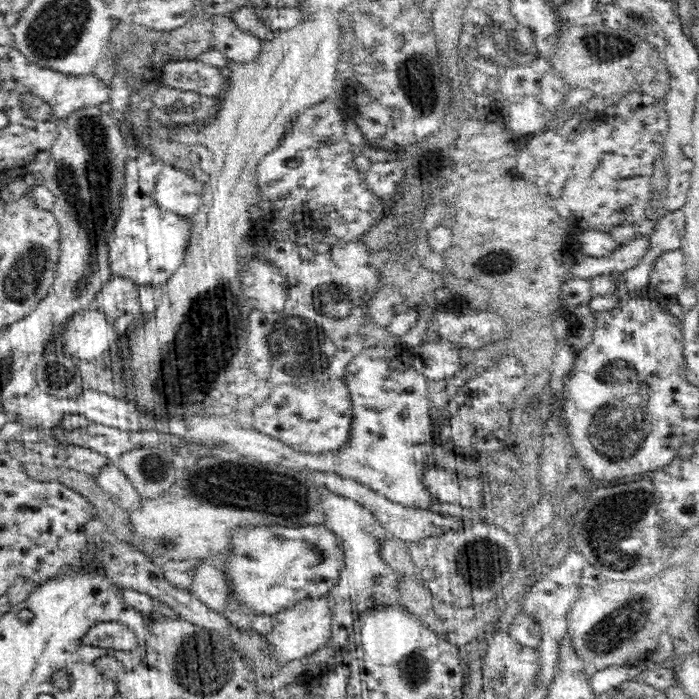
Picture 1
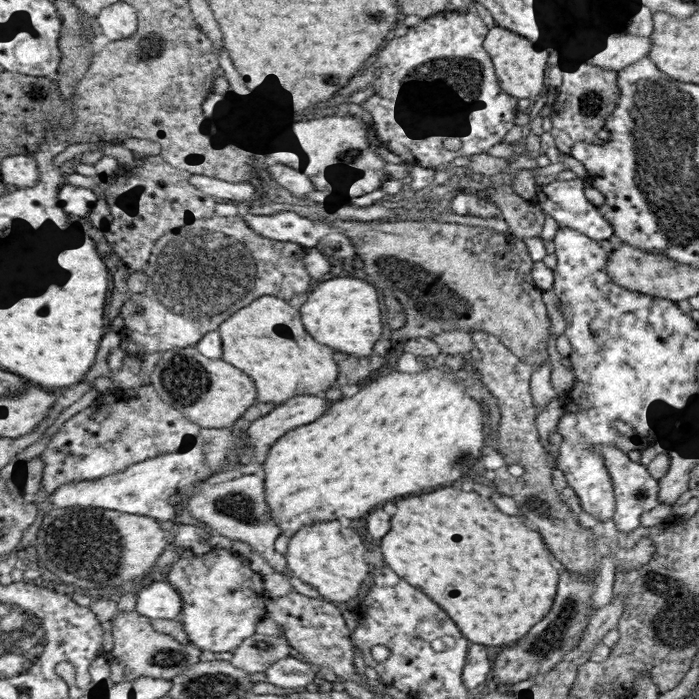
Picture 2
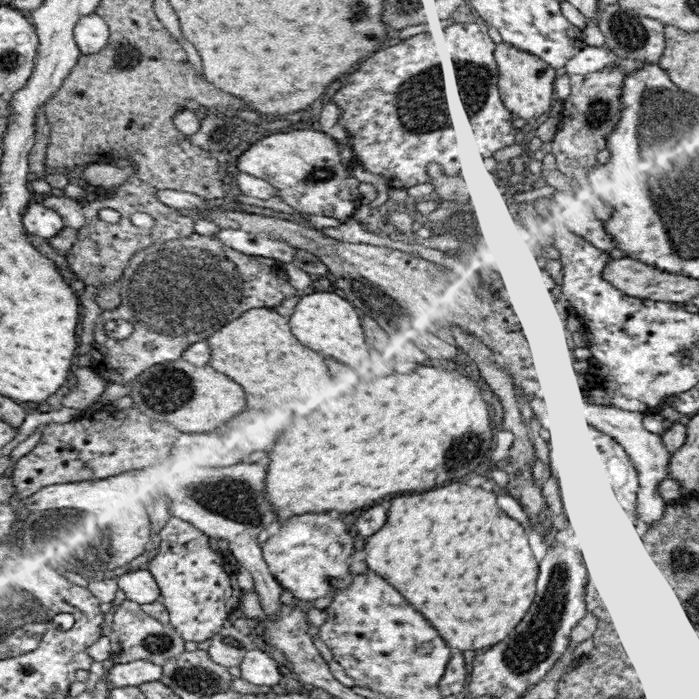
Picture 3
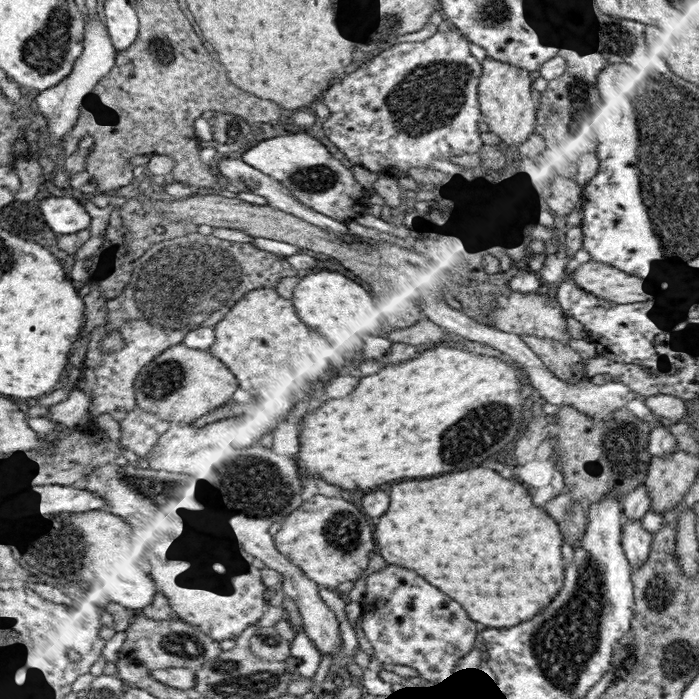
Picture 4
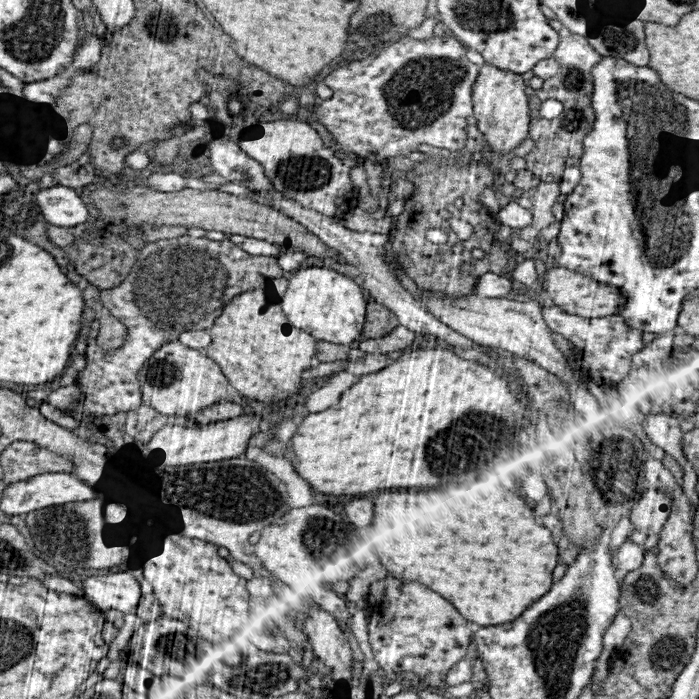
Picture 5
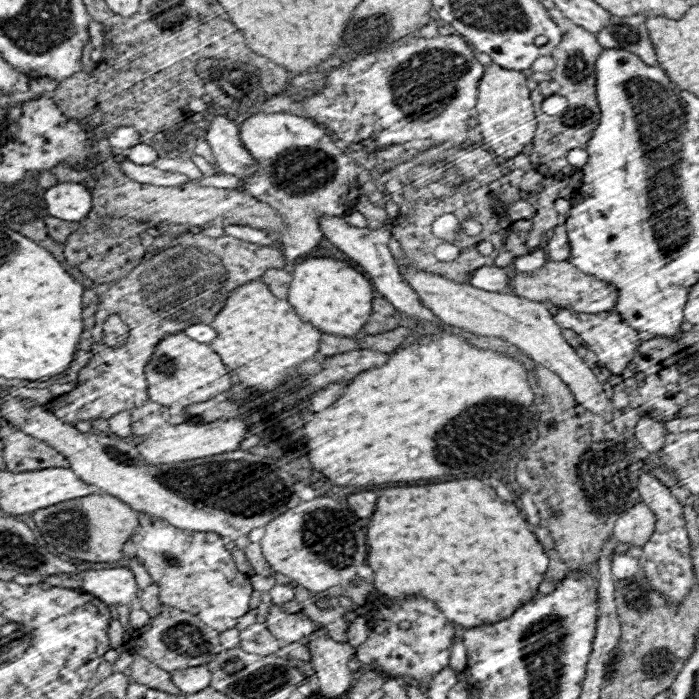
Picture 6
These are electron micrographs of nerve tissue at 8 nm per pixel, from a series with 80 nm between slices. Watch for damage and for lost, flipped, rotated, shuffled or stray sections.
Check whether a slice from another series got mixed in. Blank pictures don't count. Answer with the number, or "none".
1

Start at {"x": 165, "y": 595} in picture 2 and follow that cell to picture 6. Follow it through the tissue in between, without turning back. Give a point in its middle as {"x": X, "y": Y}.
{"x": 116, "y": 588}

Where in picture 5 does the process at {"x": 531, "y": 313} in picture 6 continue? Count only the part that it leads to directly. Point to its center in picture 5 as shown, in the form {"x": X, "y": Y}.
{"x": 497, "y": 323}

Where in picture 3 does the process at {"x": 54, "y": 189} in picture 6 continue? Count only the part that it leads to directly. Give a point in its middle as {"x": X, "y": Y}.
{"x": 38, "y": 220}

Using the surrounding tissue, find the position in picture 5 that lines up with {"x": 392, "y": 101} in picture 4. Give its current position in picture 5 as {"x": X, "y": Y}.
{"x": 390, "y": 94}

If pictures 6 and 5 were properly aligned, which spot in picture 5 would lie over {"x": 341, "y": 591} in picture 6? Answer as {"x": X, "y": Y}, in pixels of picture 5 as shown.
{"x": 347, "y": 586}

